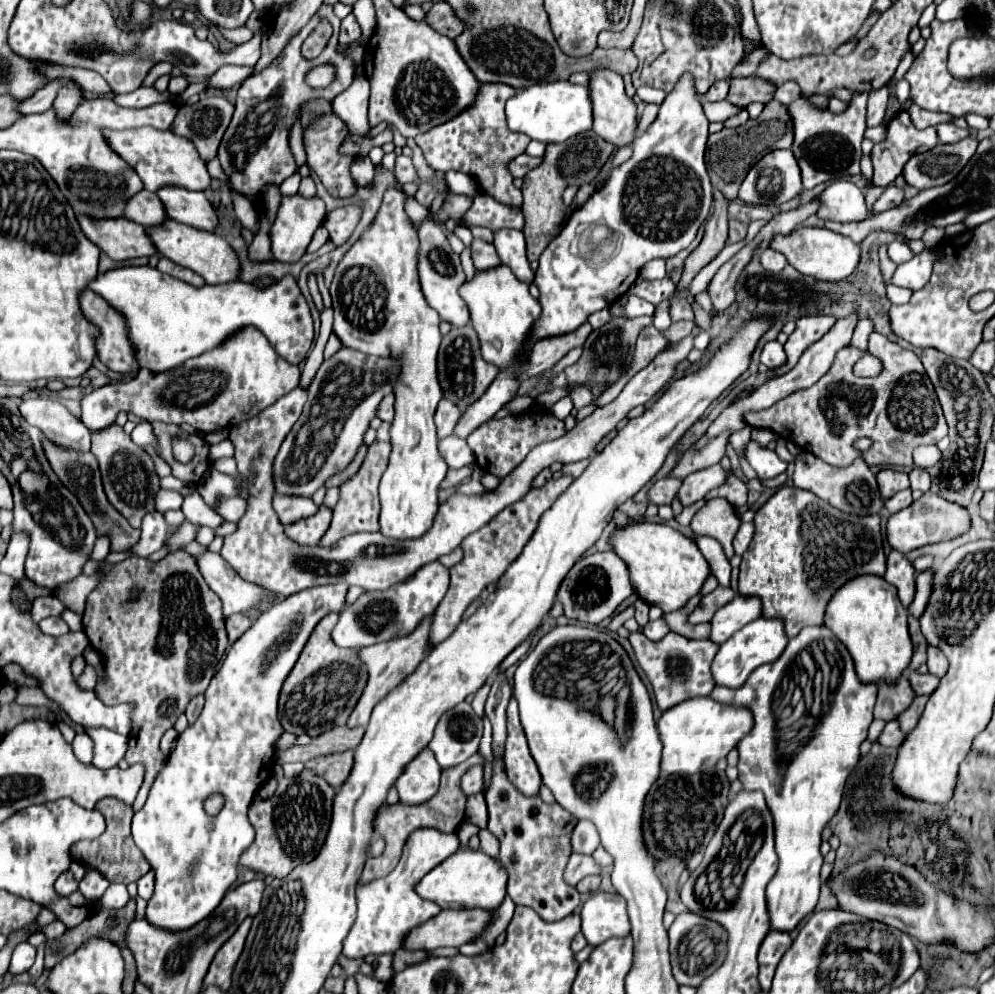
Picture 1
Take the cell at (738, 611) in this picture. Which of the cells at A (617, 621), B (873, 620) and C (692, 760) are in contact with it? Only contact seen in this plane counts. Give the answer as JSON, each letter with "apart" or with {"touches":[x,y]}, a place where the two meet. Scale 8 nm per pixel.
{"A":"apart","B":"apart","C":"apart"}

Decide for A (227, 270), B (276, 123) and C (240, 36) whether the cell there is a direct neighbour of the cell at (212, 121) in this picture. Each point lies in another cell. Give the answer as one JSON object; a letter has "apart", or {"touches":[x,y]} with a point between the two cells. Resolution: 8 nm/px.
{"A":"apart","B":{"touches":[225,130]},"C":"apart"}

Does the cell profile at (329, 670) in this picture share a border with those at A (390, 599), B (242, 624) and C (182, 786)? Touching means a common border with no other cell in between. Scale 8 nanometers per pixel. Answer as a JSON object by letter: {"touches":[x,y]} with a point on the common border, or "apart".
{"A":{"touches":[335,642]},"B":"apart","C":{"touches":[294,667]}}

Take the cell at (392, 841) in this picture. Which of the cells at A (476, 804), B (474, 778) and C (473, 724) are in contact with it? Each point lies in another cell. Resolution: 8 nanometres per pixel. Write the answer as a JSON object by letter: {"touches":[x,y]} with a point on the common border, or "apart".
{"A":{"touches":[465,807]},"B":{"touches":[463,774]},"C":{"touches":[461,762]}}

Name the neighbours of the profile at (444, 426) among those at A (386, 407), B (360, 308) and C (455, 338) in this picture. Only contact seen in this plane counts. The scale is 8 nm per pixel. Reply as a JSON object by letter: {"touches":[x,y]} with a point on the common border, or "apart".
{"A":"apart","B":{"touches":[434,420]},"C":{"touches":[453,403]}}

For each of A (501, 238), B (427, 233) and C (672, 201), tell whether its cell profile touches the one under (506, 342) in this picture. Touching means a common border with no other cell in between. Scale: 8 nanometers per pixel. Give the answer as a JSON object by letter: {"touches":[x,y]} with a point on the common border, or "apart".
{"A":{"touches":[514,274]},"B":{"touches":[465,301]},"C":{"touches":[537,321]}}

